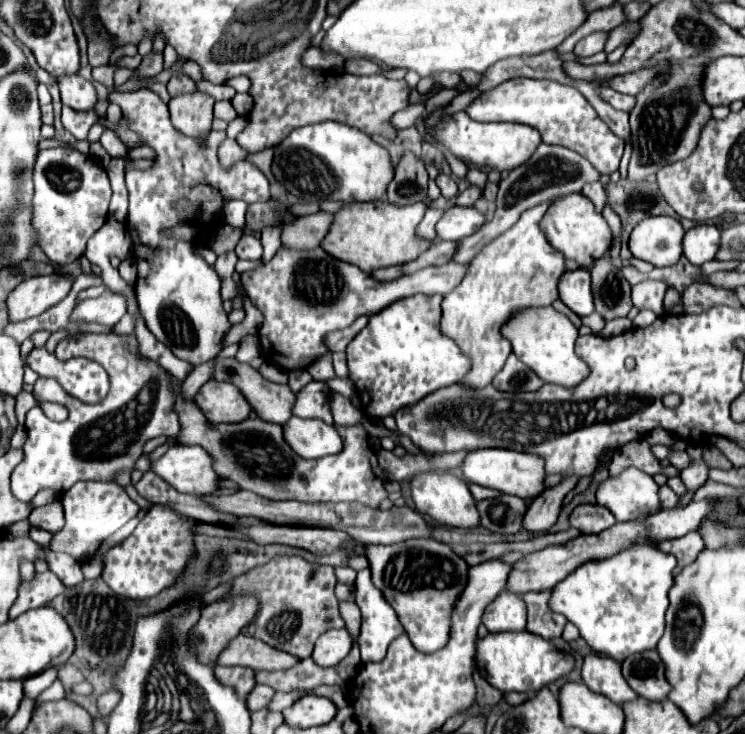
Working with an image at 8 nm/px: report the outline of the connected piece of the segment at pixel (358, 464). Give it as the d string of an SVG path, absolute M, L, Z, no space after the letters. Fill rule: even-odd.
M172 380L178 392L176 412L180 416L180 434L178 444L198 444L208 454L214 456L214 468L220 476L228 476L242 490L250 490L262 498L270 500L302 500L302 502L360 502L370 508L388 496L384 490L384 472L378 466L376 454L370 448L368 432L362 422L352 428L336 424L336 430L342 438L342 452L334 456L324 456L318 460L304 460L288 448L282 426L264 422L260 418L248 418L238 424L210 424L200 408L194 402L184 402L180 394L182 382Z

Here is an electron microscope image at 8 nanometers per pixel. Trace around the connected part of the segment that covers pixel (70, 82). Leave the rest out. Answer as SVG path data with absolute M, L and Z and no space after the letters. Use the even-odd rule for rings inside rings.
M80 74L58 78L58 86L60 86L64 106L70 106L72 110L80 110L80 112L92 110L96 106L96 100L98 100L96 90Z

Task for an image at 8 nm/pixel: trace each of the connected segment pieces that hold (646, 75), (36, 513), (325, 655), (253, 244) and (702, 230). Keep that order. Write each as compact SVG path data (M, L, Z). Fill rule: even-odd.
M644 68L644 72L630 72L624 76L614 76L608 84L610 84L610 88L614 88L620 94L636 96L640 92L640 88L644 88L644 84L648 84L648 80L652 80L652 76L656 76L656 72L652 72L652 68Z
M52 502L42 508L34 508L28 517L30 527L30 538L38 543L36 538L32 538L32 532L44 529L46 536L58 534L64 528L64 510L60 502Z
M346 628L324 632L324 634L316 640L316 646L314 646L314 652L312 652L312 660L314 660L318 666L322 666L322 668L336 666L342 658L348 656L348 652L350 652L348 644L350 644L350 648L352 648L352 640L348 640Z
M242 234L238 246L236 246L236 256L240 260L258 260L262 256L262 244L258 238L252 234Z
M700 224L690 228L682 240L682 254L690 260L690 264L704 264L714 260L720 242L720 228L714 224Z

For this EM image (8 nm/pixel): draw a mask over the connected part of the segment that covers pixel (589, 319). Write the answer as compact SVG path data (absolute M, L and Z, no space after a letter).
M594 312L594 314L586 316L586 318L582 318L582 324L584 324L584 326L588 326L588 328L592 330L592 334L600 334L606 322L604 322L604 320L600 320L600 316L596 316L596 312Z

